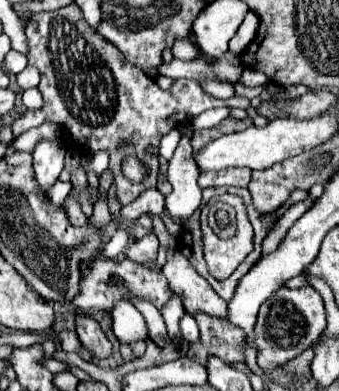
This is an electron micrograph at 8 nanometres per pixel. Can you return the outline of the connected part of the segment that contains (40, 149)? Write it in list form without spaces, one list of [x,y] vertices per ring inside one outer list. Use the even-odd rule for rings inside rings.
[[[42,140],[34,148],[34,180],[38,182],[38,190],[42,196],[46,196],[58,180],[64,168],[64,154],[66,146],[60,140]]]

